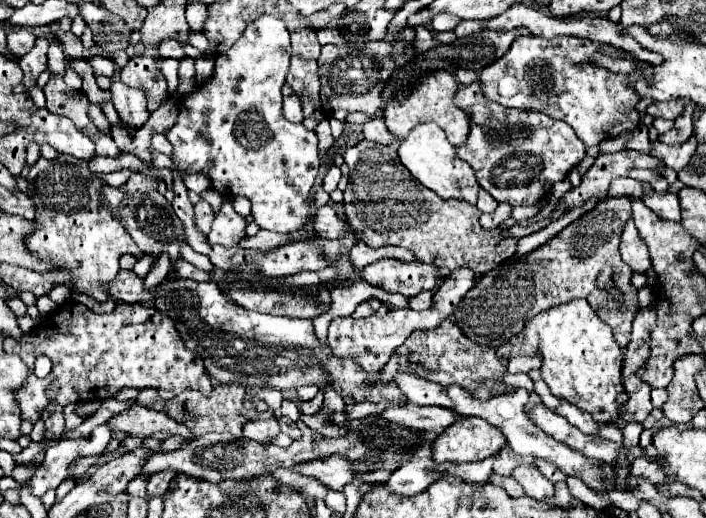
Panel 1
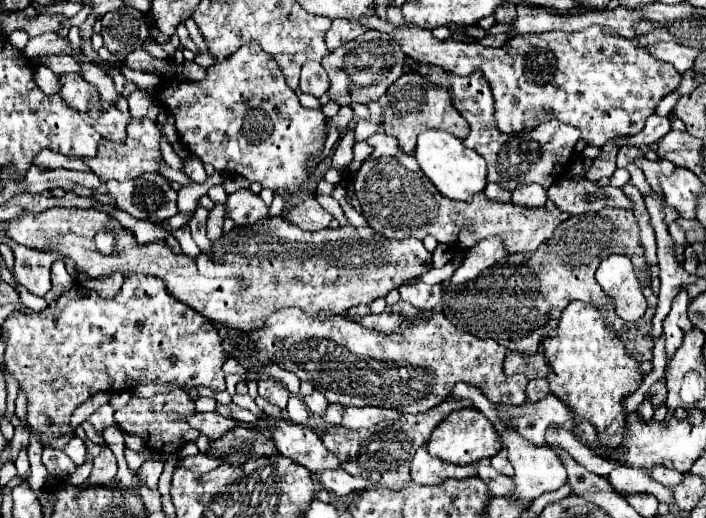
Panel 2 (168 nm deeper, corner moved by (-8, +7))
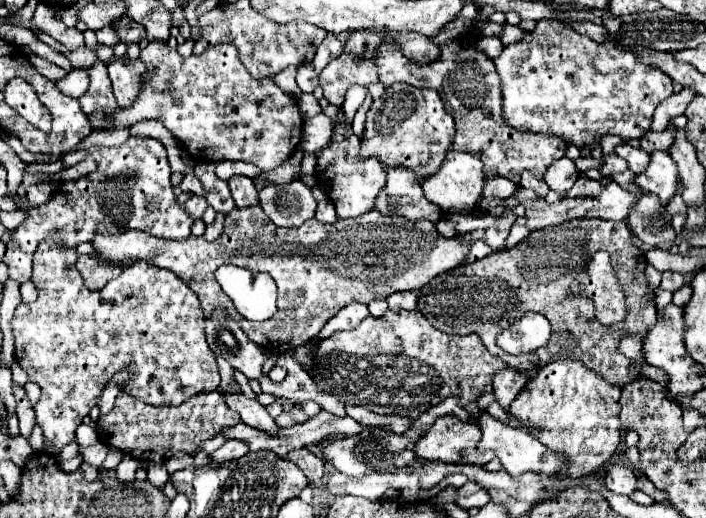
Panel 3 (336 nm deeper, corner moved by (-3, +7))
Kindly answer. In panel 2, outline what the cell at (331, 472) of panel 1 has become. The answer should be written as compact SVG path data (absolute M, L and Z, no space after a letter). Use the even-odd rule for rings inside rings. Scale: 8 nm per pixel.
M270 420L266 428L272 430L278 452L292 458L296 464L306 466L310 472L340 468L340 460L336 458L336 454L324 448L320 436L312 428L292 424L288 420Z

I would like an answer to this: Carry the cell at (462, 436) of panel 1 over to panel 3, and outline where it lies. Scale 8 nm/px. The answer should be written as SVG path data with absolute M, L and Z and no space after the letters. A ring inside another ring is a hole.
M441 416L419 438L413 452L421 460L441 460L451 464L477 464L485 466L495 458L493 452L479 452L477 442L481 430L475 422L461 422L455 416Z

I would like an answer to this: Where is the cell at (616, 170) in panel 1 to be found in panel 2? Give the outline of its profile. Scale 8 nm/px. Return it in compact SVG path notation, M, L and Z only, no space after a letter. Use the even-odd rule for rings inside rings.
M652 114L644 126L644 130L632 138L628 138L628 146L648 146L658 142L671 130L672 114L670 116L656 116Z

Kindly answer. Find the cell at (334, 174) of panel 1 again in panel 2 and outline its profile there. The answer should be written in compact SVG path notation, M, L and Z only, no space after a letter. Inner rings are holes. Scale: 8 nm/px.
M346 132L332 156L332 168L336 168L338 172L344 170L350 162L352 162L352 146L354 146L354 132Z

